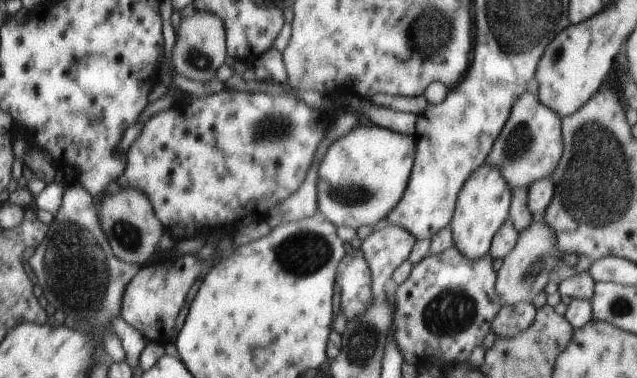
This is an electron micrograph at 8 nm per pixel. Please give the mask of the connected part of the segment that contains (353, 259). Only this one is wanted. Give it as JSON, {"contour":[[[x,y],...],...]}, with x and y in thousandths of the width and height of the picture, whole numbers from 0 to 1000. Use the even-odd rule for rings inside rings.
{"contour":[[[565,661],[543,667],[534,690],[526,730],[534,757],[534,810],[545,852],[571,825],[587,794],[582,770],[582,714]]]}

